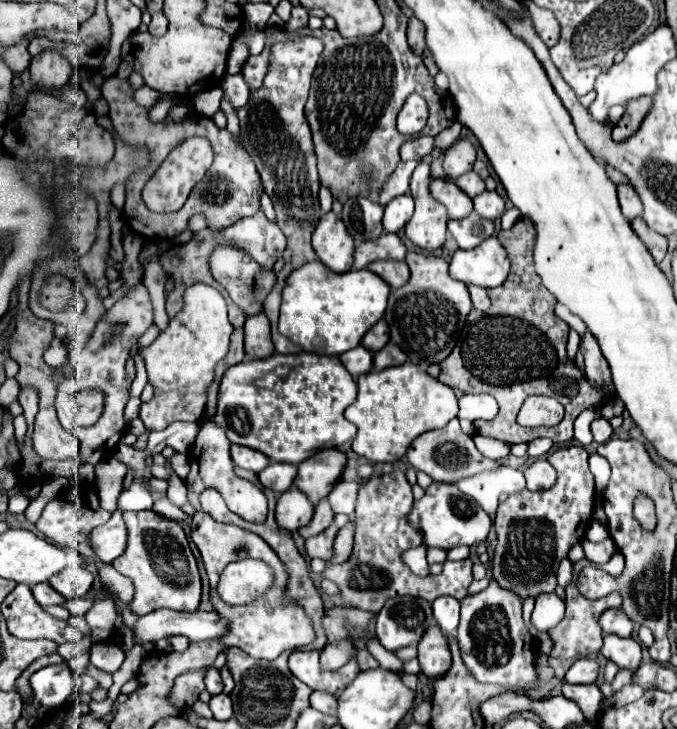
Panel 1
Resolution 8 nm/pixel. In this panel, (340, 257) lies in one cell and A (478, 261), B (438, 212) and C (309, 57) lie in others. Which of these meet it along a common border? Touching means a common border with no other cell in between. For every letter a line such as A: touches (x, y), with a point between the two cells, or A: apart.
A: apart
B: apart
C: touches (310, 238)

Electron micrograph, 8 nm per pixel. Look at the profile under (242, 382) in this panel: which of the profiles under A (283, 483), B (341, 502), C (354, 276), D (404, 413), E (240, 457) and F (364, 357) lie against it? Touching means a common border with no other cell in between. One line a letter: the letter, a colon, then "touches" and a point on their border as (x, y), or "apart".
A: touches (284, 462)
B: apart
C: touches (320, 354)
D: touches (347, 407)
E: touches (253, 449)
F: touches (346, 368)

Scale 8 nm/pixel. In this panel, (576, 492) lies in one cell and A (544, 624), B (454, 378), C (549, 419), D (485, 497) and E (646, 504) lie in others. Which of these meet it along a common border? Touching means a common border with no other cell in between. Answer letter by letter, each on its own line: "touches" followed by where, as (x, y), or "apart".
A: touches (543, 593)
B: touches (565, 444)
C: apart
D: touches (506, 496)
E: apart

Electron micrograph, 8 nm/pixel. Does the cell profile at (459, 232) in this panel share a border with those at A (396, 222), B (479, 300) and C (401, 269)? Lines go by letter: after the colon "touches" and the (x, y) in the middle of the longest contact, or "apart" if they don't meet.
A: apart
B: apart
C: apart

